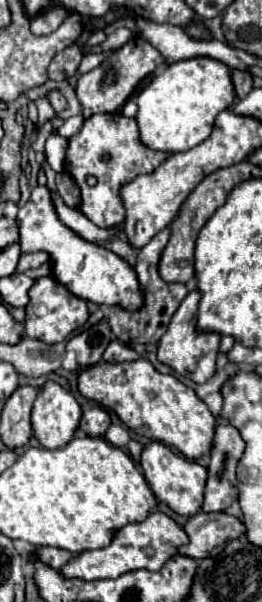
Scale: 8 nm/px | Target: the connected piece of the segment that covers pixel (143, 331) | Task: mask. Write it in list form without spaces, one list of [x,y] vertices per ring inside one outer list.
[[[164,228],[160,234],[156,234],[142,250],[140,250],[140,264],[136,262],[134,270],[138,274],[138,280],[140,280],[140,286],[144,290],[144,308],[138,310],[138,312],[128,312],[124,308],[118,308],[118,306],[110,306],[110,314],[108,314],[108,320],[110,320],[110,328],[114,332],[114,336],[118,340],[122,340],[124,344],[158,344],[162,334],[166,332],[168,324],[170,324],[170,318],[174,316],[174,312],[178,310],[180,302],[186,298],[188,290],[184,284],[168,284],[160,278],[158,274],[158,262],[160,262],[160,256],[162,256],[162,250],[166,248],[166,242],[170,240],[170,228]]]

